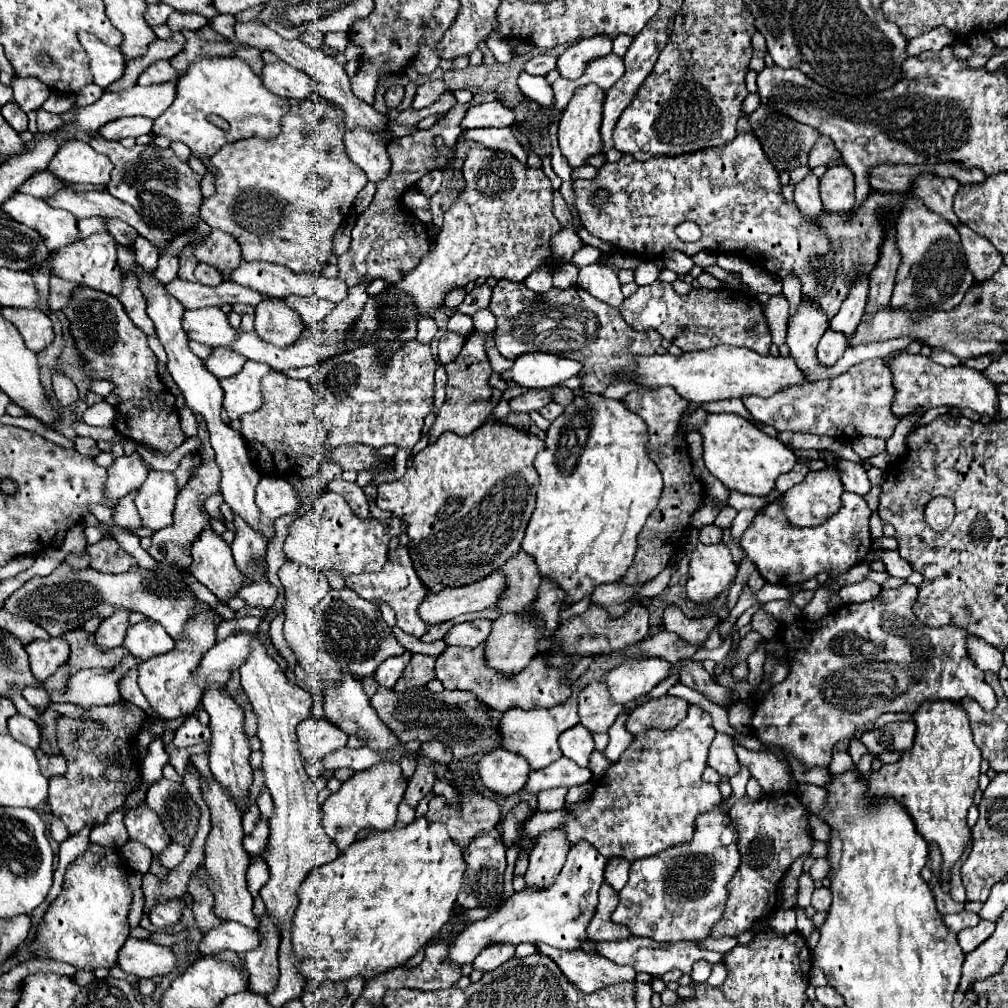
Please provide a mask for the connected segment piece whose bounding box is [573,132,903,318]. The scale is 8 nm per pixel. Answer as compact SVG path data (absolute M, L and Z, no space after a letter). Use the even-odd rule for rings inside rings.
M739 132L735 140L729 144L721 144L721 148L709 148L705 152L691 152L685 156L653 156L645 162L635 160L629 154L623 154L619 162L607 162L597 178L593 180L573 180L575 192L575 208L583 226L589 234L597 236L603 242L613 244L615 248L629 252L629 254L645 254L639 256L643 260L663 258L667 250L679 250L687 256L697 254L701 250L709 250L715 254L745 254L753 264L771 272L773 276L787 276L795 272L803 284L803 296L817 302L829 318L839 312L841 302L849 294L849 284L855 280L857 272L871 272L877 262L877 252L883 242L883 228L881 228L881 206L889 204L893 212L899 212L901 198L889 194L873 192L869 200L857 210L857 214L831 214L825 212L817 224L809 222L797 208L797 204L787 204L781 194L779 172L773 168L769 158L765 156L757 136L753 132ZM597 188L607 188L611 192L611 200L605 206L593 206L591 198ZM691 220L695 222L703 236L699 242L687 244L675 236L675 226L681 222Z

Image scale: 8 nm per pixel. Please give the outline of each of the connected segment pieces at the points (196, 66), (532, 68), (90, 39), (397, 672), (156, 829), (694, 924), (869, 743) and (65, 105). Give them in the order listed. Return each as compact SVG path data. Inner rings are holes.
M201 56L201 60L193 60L193 64L189 64L187 72L179 78L177 82L177 94L175 100L171 104L169 110L163 112L163 116L159 116L153 124L153 132L167 136L169 140L181 140L185 142L193 154L201 156L213 156L221 146L237 142L237 140L245 140L245 138L275 138L281 132L281 120L283 116L289 112L291 104L287 98L281 98L273 92L269 92L261 78L251 70L251 66L237 58L237 56L217 56L217 58L209 58L209 56ZM217 114L221 118L225 118L229 122L229 128L217 128L213 122L209 122L209 116Z
M541 54L541 56L531 58L531 60L525 64L525 72L533 74L533 76L545 76L549 70L553 70L553 68L555 68L555 62L557 62L557 58L555 58L555 56Z
M79 32L78 39L85 52L89 54L89 68L93 74L93 82L101 86L103 90L117 82L123 76L125 70L125 56L121 56L121 50L113 50L105 46L101 40L97 40L89 32Z
M407 650L403 656L391 656L389 660L383 660L381 666L377 668L375 676L373 676L377 680L377 684L385 686L385 688L393 688L395 682L399 680L399 676L401 676L403 668L407 666L409 658L411 658L411 652Z
M143 802L137 808L129 808L125 814L125 826L131 840L145 844L153 856L159 856L171 842L159 816Z
M717 806L697 818L697 832L689 844L669 848L631 864L629 880L619 892L619 906L611 918L613 922L629 926L633 936L647 936L657 942L701 942L723 914L727 900L725 886L737 868L737 832L731 826L729 816L723 816Z
M893 722L883 728L869 730L861 736L861 742L869 748L871 754L883 752L905 752L913 746L915 724L913 722Z
M51 92L51 96L45 100L45 104L41 108L47 112L53 112L53 114L65 114L73 106L75 106L75 94Z

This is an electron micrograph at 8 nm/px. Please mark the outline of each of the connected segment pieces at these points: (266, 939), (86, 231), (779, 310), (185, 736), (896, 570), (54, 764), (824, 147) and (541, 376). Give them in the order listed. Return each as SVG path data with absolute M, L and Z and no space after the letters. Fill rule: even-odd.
M269 914L263 916L259 924L259 934L263 938L261 946L245 954L245 968L249 972L249 990L267 996L273 992L279 980L279 968L277 968L279 932Z
M85 218L85 220L79 220L79 240L85 240L89 238L89 234L95 234L95 232L103 232L105 230L105 224L101 218Z
M783 294L773 295L764 305L764 314L769 322L769 330L773 342L781 346L787 334L787 320L789 320L789 304Z
M189 716L183 726L175 732L173 738L173 748L187 748L193 744L205 744L211 740L211 730L209 726L203 726L197 716Z
M887 550L887 552L881 556L881 560L887 564L887 572L889 572L891 576L895 576L895 578L909 578L909 576L913 574L911 562L903 560L903 558L899 556L899 552Z
M37 750L37 758L39 758L39 764L41 764L41 772L47 778L63 776L67 772L67 764L65 764L65 758L61 754L45 756L41 750Z
M821 136L809 154L809 168L821 166L821 164L825 164L825 166L841 164L841 152L837 152L837 148L835 148L833 140L829 140L829 136Z
M531 352L531 354L519 356L513 362L513 366L501 376L525 388L549 388L565 382L571 376L577 376L581 368L583 364L577 360L567 360L557 354Z

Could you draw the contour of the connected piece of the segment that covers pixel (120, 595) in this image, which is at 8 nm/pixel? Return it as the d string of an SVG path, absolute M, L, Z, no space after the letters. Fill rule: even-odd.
M61 564L53 574L25 582L5 600L5 608L39 624L51 636L83 628L93 616L107 620L117 608L129 608L131 612L141 612L145 618L159 622L173 640L181 640L187 622L201 608L201 602L183 580L187 574L187 568L173 568L171 564L157 564L155 570L133 566L125 574L103 574L93 568L75 572Z

